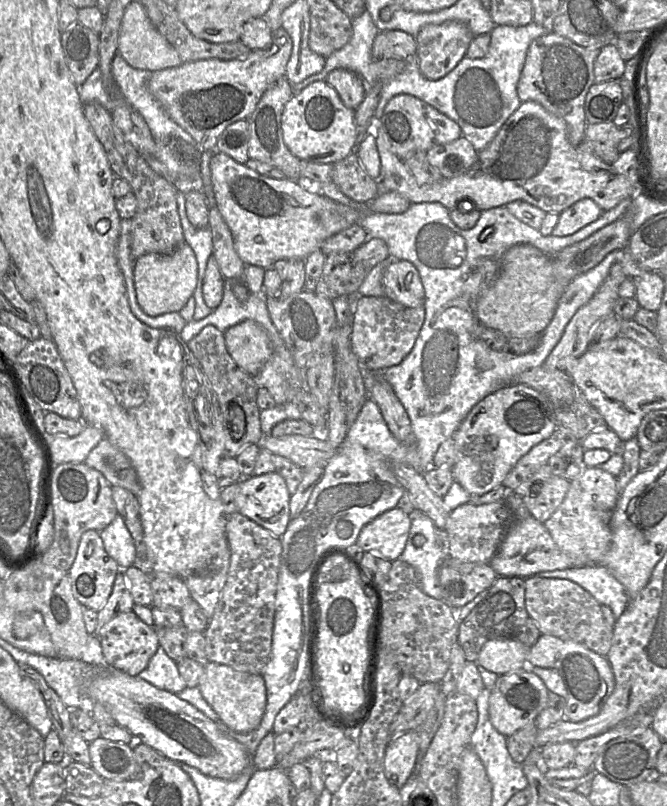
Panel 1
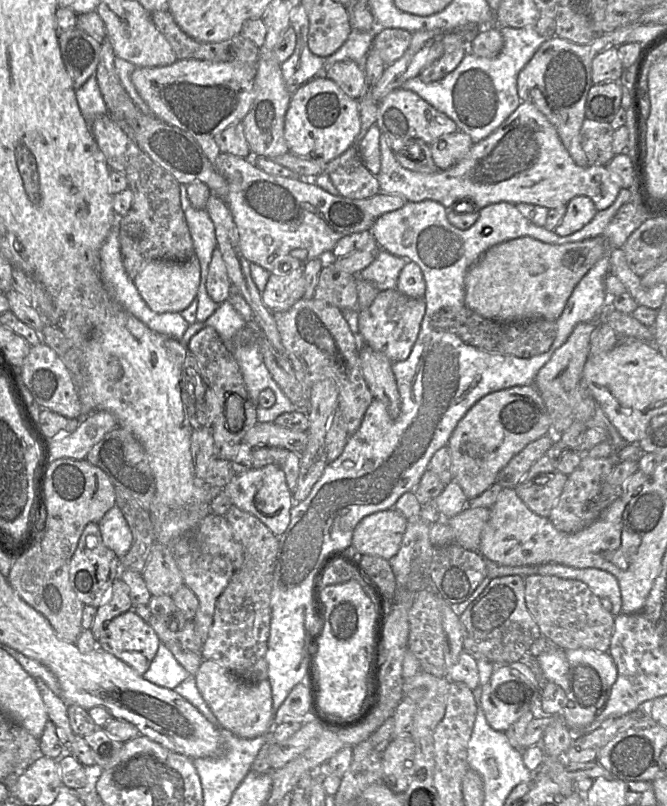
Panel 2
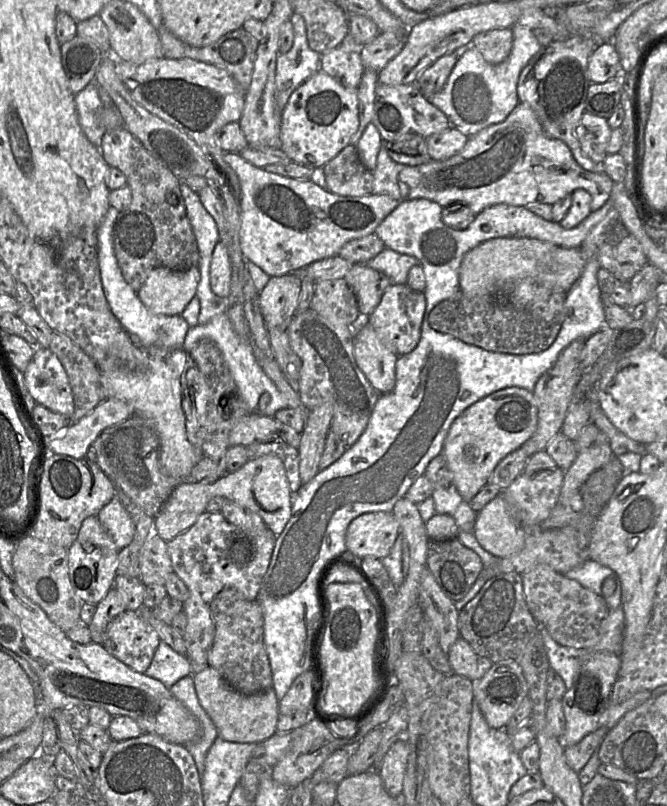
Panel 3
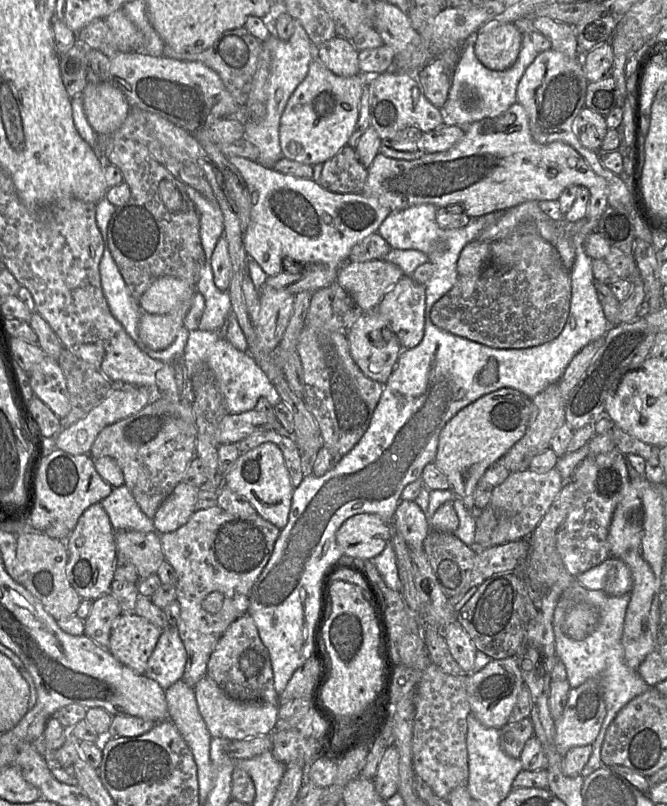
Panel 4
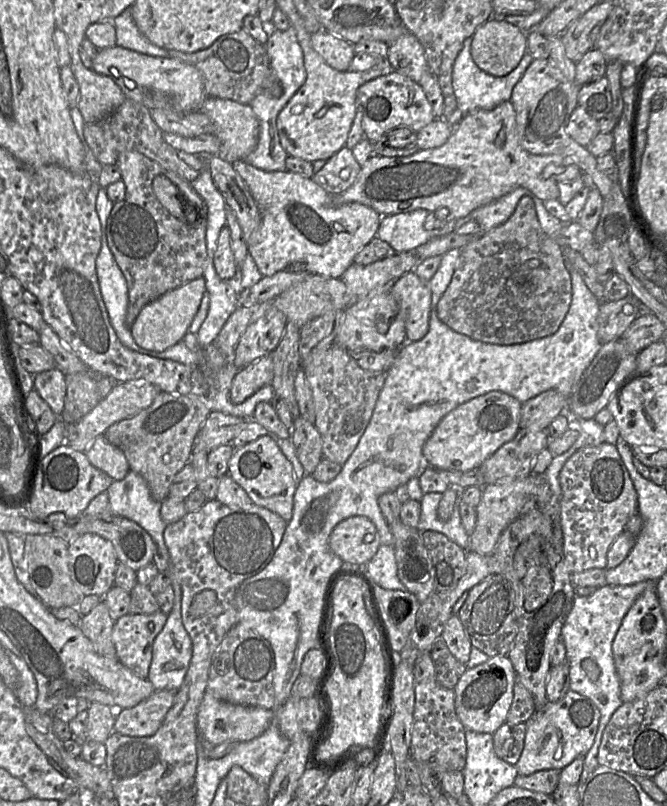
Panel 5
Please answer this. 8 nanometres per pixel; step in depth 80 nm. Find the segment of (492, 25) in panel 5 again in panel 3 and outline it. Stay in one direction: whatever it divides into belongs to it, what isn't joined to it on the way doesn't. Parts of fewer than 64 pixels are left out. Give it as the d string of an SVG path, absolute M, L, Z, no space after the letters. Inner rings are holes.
M503 28L477 34L470 46L474 47L487 63L497 65L508 58L512 45L512 28Z

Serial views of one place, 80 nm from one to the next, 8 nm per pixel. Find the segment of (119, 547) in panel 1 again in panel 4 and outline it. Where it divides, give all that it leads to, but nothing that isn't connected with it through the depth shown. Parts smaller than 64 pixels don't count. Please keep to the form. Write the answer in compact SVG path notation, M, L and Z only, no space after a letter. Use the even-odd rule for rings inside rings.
M126 485L113 488L111 494L100 503L114 531L156 532L153 519L143 513Z

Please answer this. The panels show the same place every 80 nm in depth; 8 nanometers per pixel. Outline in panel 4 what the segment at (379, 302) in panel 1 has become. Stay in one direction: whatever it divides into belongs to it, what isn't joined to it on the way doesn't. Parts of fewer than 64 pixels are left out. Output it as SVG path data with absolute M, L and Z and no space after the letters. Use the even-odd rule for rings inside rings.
M403 276L376 307L397 335L402 349L416 347L424 336L425 287L411 276Z

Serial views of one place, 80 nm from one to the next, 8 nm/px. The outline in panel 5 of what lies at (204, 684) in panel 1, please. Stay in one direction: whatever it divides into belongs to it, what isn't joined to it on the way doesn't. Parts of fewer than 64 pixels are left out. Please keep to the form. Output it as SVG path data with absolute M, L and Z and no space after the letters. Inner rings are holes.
M206 690L198 709L197 730L201 740L219 745L252 740L264 733L273 721L274 711L271 709L231 704Z

